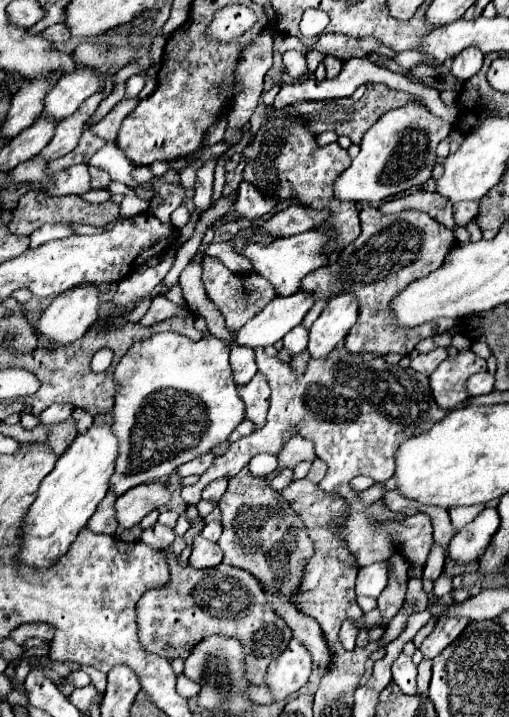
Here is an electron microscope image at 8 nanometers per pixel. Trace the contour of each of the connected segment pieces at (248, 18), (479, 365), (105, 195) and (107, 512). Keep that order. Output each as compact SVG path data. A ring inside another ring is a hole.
M232 4L232 6L226 6L220 12L216 12L216 16L208 28L208 36L216 38L220 42L226 42L226 40L242 36L254 22L256 22L256 16L248 6Z
M472 350L460 352L456 358L446 358L432 374L430 388L436 404L446 410L454 410L466 400L464 384L466 380L486 370L486 360L476 356Z
M90 190L80 195L81 198L90 203L102 203L110 200L111 193L108 190Z
M110 490L106 494L106 498L98 504L98 510L94 512L94 516L86 524L86 528L90 532L114 536L114 532L118 528L118 522L116 522L116 516L114 516L114 502L116 502L116 494Z

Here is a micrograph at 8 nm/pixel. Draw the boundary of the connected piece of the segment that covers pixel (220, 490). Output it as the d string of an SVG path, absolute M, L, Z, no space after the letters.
M226 478L214 480L212 484L208 484L208 486L202 490L202 498L204 498L204 500L220 500L222 494L226 492L226 486L228 486L228 480L226 480Z

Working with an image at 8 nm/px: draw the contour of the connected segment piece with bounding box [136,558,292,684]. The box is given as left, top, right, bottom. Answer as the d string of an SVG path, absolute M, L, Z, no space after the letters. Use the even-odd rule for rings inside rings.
M174 558L168 566L168 588L146 592L136 604L138 636L144 650L168 660L186 660L200 640L212 634L232 636L238 638L244 648L248 682L264 684L264 672L268 664L280 656L280 652L284 652L292 632L284 620L280 620L276 612L268 608L268 602L264 602L264 590L260 582L250 572L224 562L210 570L196 570L190 566L178 566Z

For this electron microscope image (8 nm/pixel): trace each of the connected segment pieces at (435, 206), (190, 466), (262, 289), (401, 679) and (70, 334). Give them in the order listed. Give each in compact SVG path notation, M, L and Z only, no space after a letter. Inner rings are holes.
M416 190L412 194L406 194L406 196L400 196L400 198L380 204L378 210L382 214L396 214L402 210L420 210L450 230L456 226L456 222L452 220L452 204L448 200L444 200L438 192Z
M212 452L204 454L204 456L198 456L198 458L194 458L194 460L186 462L186 464L182 464L182 466L178 468L178 476L190 476L190 474L204 474L204 472L208 470L208 466L212 464L212 460L214 460L214 454L212 454Z
M204 256L204 274L202 274L202 282L204 282L204 288L206 288L206 296L208 300L218 308L218 312L224 316L226 320L226 328L230 332L238 330L240 326L244 326L252 316L256 316L266 304L268 300L276 298L276 290L274 286L262 278L260 274L234 274L230 272L218 258L214 256Z
M400 654L398 660L392 664L392 678L400 686L400 690L408 696L424 696L416 688L416 672L414 672L414 662L410 656Z
M90 284L60 294L38 318L36 332L54 344L72 344L82 338L98 318L98 304L98 290Z

